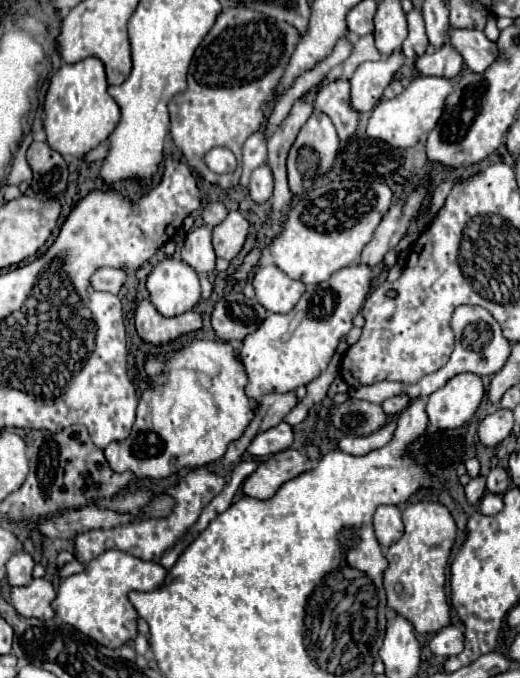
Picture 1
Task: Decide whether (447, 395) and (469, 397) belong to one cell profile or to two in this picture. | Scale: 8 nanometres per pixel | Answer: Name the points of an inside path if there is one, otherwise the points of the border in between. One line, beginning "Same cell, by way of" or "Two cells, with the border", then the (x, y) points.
Same cell, by way of (458, 397)

